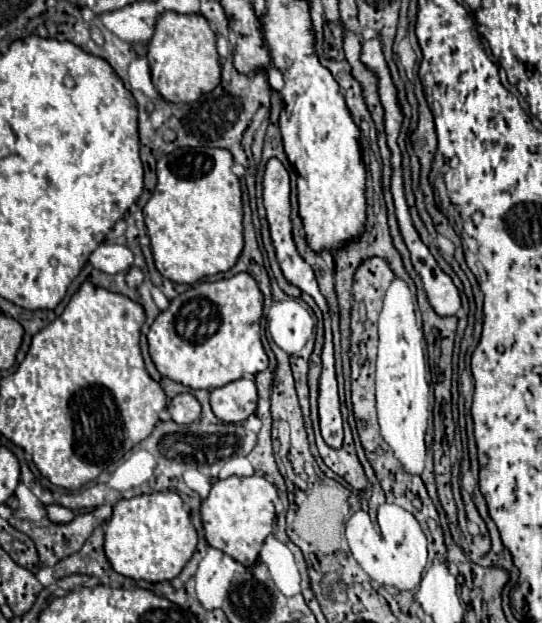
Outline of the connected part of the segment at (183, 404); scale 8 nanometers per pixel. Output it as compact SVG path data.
M178 394L168 404L168 412L178 424L192 424L200 418L200 402L192 394Z

